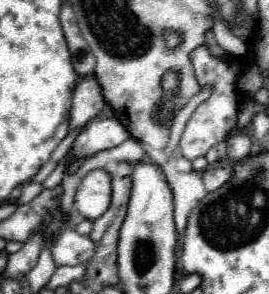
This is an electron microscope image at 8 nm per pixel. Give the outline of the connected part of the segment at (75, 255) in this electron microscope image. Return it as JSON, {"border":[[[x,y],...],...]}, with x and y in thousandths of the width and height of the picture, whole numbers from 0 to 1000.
{"border":[[[238,779],[230,793],[216,793],[186,854],[216,908],[223,901],[297,901],[342,881],[357,854],[357,827],[342,827],[327,799],[297,799],[275,779]]]}

